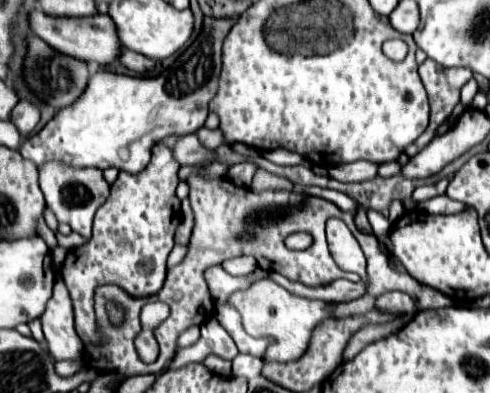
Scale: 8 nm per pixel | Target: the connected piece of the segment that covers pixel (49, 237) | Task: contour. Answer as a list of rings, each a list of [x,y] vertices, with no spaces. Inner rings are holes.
[[[43,218],[38,221],[38,232],[50,249],[58,244],[55,233],[48,228]]]

